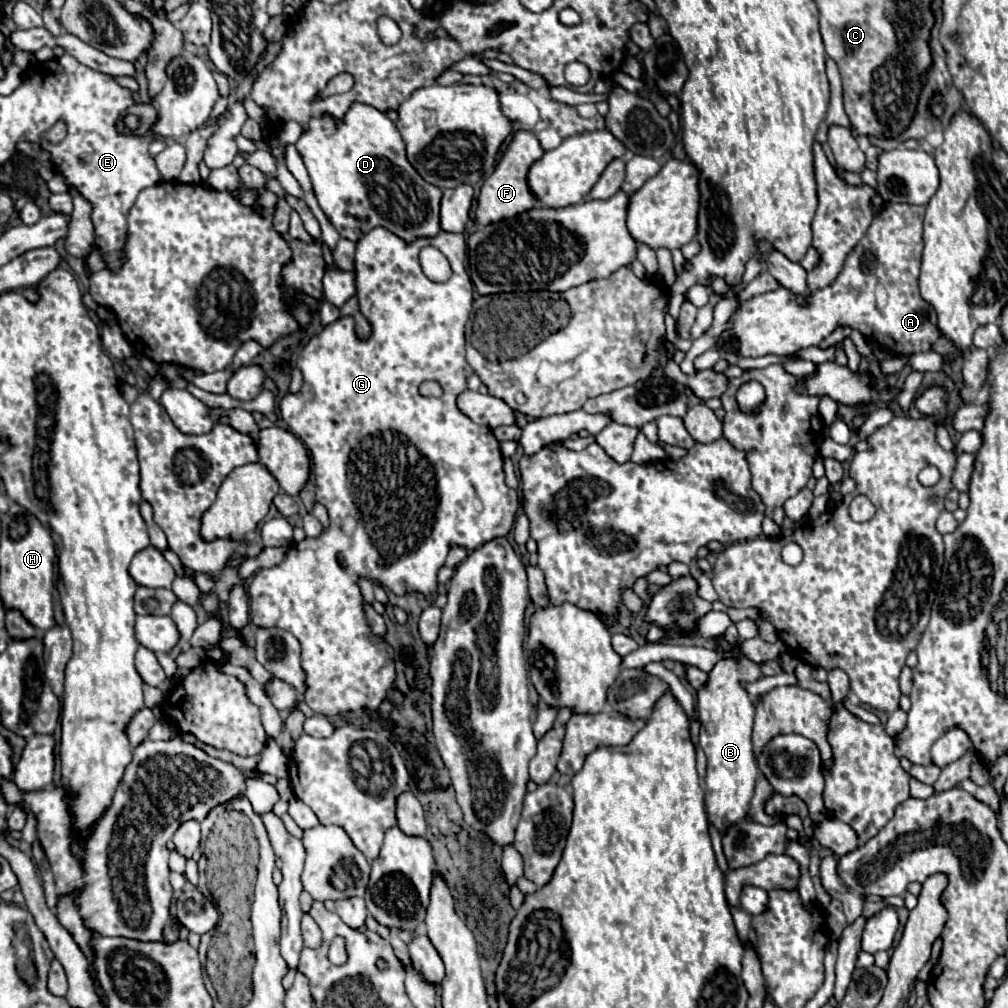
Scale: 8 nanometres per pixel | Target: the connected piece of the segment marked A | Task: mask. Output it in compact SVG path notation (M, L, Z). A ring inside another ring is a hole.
M884 203L880 213L874 217L866 235L854 245L848 253L846 263L834 283L824 289L808 293L806 305L800 305L788 289L778 287L776 291L762 293L744 301L734 317L732 327L724 331L728 339L732 333L740 339L740 349L736 349L744 357L762 357L768 353L774 355L794 355L802 349L820 345L828 335L832 335L838 327L850 327L860 331L872 345L882 349L888 355L914 355L920 351L928 351L930 345L940 337L936 329L936 313L934 309L920 299L918 293L918 275L920 275L920 257L922 257L922 219L926 207L908 205L908 203Z

